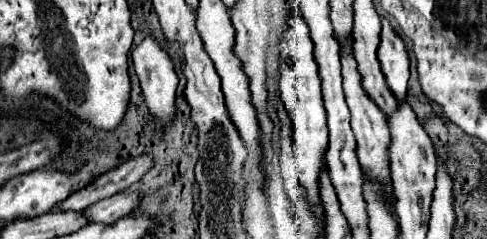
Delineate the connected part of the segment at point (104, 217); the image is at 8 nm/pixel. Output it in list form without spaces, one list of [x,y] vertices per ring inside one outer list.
[[[125,191],[125,193],[117,193],[109,199],[97,201],[95,205],[85,209],[85,219],[89,223],[115,223],[117,219],[125,217],[131,213],[131,209],[135,207],[135,191]]]

